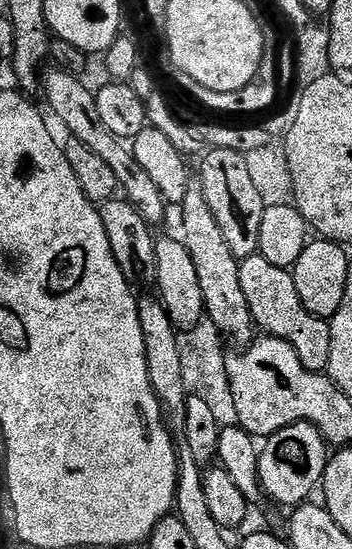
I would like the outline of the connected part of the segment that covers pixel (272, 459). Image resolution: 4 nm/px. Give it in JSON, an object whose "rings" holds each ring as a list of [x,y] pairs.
{"rings":[[[296,421],[264,438],[259,452],[259,479],[266,498],[270,502],[296,507],[308,502],[313,489],[315,493],[320,486],[331,456],[331,446],[310,421]]]}

